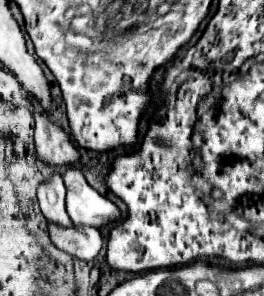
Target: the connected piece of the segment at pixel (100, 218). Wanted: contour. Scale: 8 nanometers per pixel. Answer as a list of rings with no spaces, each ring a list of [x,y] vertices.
[[[70,166],[64,174],[66,184],[66,210],[74,224],[90,224],[90,226],[104,226],[120,216],[120,210],[114,202],[100,196],[92,186],[88,186],[80,168]]]

